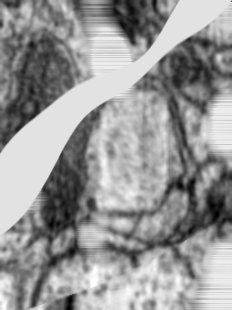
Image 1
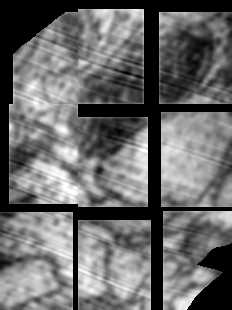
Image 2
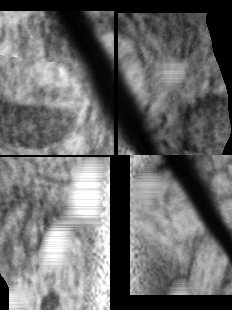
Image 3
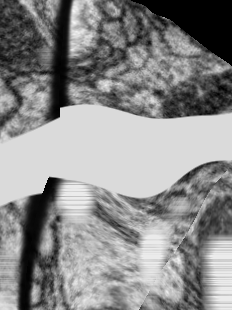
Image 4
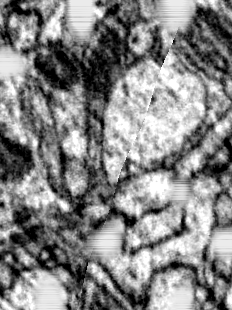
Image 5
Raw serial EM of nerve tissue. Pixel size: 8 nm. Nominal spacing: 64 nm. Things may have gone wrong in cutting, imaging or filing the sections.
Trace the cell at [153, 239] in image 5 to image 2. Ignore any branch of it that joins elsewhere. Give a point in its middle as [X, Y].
[127, 268]

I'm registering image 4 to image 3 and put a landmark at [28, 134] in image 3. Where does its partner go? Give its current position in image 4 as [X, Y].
[189, 95]

